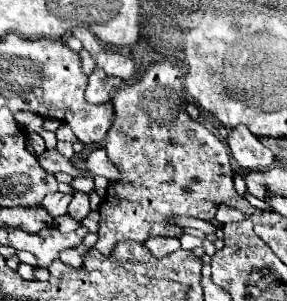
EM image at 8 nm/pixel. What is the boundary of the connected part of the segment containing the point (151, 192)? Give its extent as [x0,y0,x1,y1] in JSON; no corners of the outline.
[96,62,238,254]

